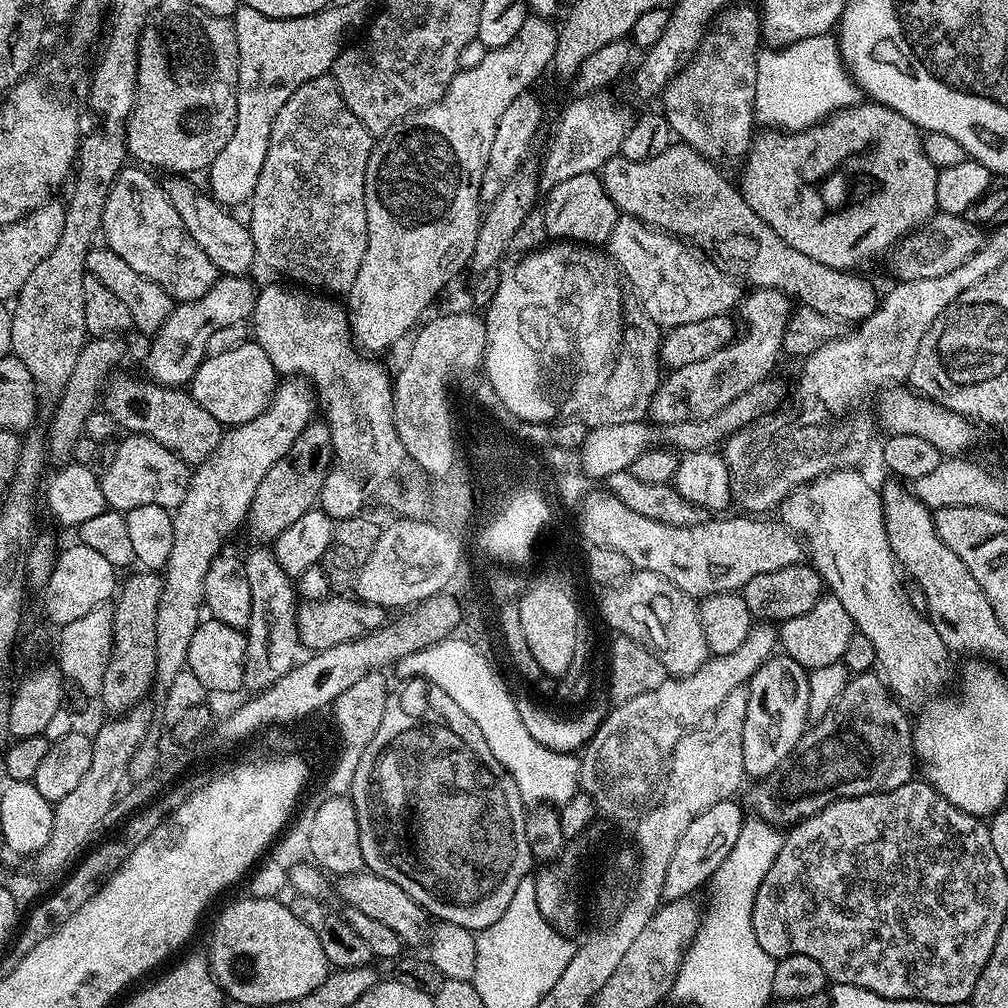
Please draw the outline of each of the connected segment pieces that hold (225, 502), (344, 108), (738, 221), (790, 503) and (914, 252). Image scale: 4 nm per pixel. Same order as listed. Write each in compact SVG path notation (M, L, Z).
M284 378L277 383L276 392L272 400L266 406L258 418L250 422L229 427L224 437L220 439L220 445L216 447L214 454L204 463L197 465L189 475L186 498L182 498L180 505L174 510L172 525L174 526L174 546L170 546L170 558L162 569L164 589L158 608L158 630L156 631L156 679L161 689L168 689L170 682L174 682L178 673L185 671L190 650L190 638L194 638L194 630L202 619L204 603L204 583L206 582L206 570L210 562L218 555L221 548L225 547L228 535L236 527L243 525L248 518L248 511L254 502L254 494L258 490L258 482L266 478L266 470L294 446L294 438L306 430L306 426L312 423L318 412L318 396L313 385L304 378Z
M325 74L298 86L286 106L278 110L270 130L270 146L258 186L250 201L252 213L246 216L252 231L259 263L289 276L289 281L320 294L347 294L358 278L362 254L366 254L366 166L374 147L374 136L351 113L331 74Z
M673 142L666 150L662 150L662 154L649 160L631 160L617 155L605 162L598 175L606 186L606 194L610 194L614 206L623 215L632 216L649 228L666 232L687 242L693 249L711 257L727 275L737 281L745 280L752 288L778 290L788 297L789 301L799 302L810 310L818 310L818 314L827 316L833 322L859 322L874 314L878 292L876 296L876 288L870 281L863 280L860 277L863 275L860 274L839 272L830 266L822 266L822 262L814 262L814 258L794 250L794 246L786 246L786 242L782 242L782 238L778 238L778 234L774 234L774 230L770 230L770 226L766 226L766 222L762 222L762 218L758 218L758 214L750 210L739 187L733 182L731 184L716 168L719 167L713 161L698 154L689 144Z
M843 468L839 472L820 476L811 484L797 489L780 505L778 516L789 530L803 538L808 545L812 567L824 581L827 591L836 596L838 602L842 602L846 614L850 614L855 631L866 634L866 638L874 642L879 671L892 689L893 696L911 705L910 703L916 704L919 700L942 691L948 680L950 653L927 615L910 606L905 581L900 581L901 569L886 538L884 502L878 488L875 488L860 470Z
M940 212L923 228L906 236L895 249L897 277L900 280L917 280L950 274L950 270L963 266L970 258L974 258L974 254L982 250L985 239L986 232L981 225L970 222L965 216Z

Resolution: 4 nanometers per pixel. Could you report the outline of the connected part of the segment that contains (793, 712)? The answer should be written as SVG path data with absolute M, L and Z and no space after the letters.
M773 654L746 685L748 705L742 726L742 762L745 777L765 778L788 757L809 727L808 672L794 658Z

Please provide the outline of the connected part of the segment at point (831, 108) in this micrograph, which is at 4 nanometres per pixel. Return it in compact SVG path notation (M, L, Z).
M835 35L802 38L793 44L761 47L756 56L758 78L754 82L754 120L768 130L802 132L844 108L861 103L862 89L845 64Z

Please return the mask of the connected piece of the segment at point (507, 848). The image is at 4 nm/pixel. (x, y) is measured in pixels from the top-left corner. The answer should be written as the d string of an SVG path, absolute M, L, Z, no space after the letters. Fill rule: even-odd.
M423 678L406 680L399 686L401 688L393 687L389 691L386 710L382 710L382 726L378 726L374 738L370 738L370 746L366 746L362 758L358 758L358 770L354 770L350 799L358 818L358 842L362 842L366 850L380 848L381 854L401 872L401 877L409 876L434 899L441 900L446 907L452 908L451 923L469 928L475 934L486 926L494 926L494 922L498 922L498 918L506 914L506 906L510 906L514 890L518 890L518 882L522 882L522 878L533 871L531 868L534 867L534 861L526 842L524 825L526 805L520 797L518 786L512 780L512 773L504 769L504 763L494 754L494 750L486 746L486 738L482 738L478 722L474 722L474 718L470 718L470 714L466 714L466 710L462 710L462 706L458 706L458 702L454 702L454 698L446 694L446 690L442 690L442 686L434 686L434 682Z

